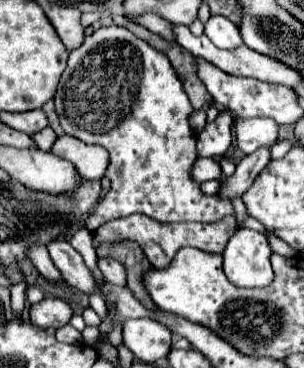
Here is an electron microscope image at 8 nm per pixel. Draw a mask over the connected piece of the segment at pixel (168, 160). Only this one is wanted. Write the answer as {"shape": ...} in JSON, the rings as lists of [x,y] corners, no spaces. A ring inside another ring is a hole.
{"shape":[[[119,25],[101,27],[93,35],[87,35],[81,47],[69,53],[67,69],[63,71],[55,93],[55,109],[67,135],[77,137],[83,143],[97,143],[105,147],[111,157],[105,171],[105,177],[111,181],[111,189],[103,199],[97,201],[93,213],[89,213],[89,231],[95,231],[107,221],[133,213],[145,213],[163,223],[215,223],[221,217],[235,215],[231,201],[225,201],[225,197],[209,197],[201,193],[201,183],[197,183],[189,173],[197,159],[197,135],[193,135],[189,127],[193,107],[183,89],[183,83],[169,65],[165,53],[153,49],[149,43],[129,33],[129,29]]]}

